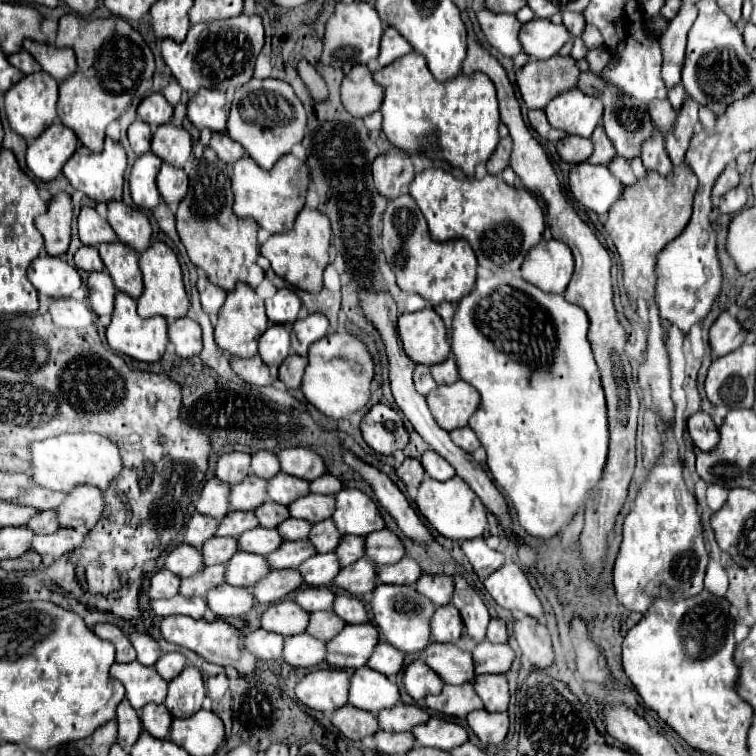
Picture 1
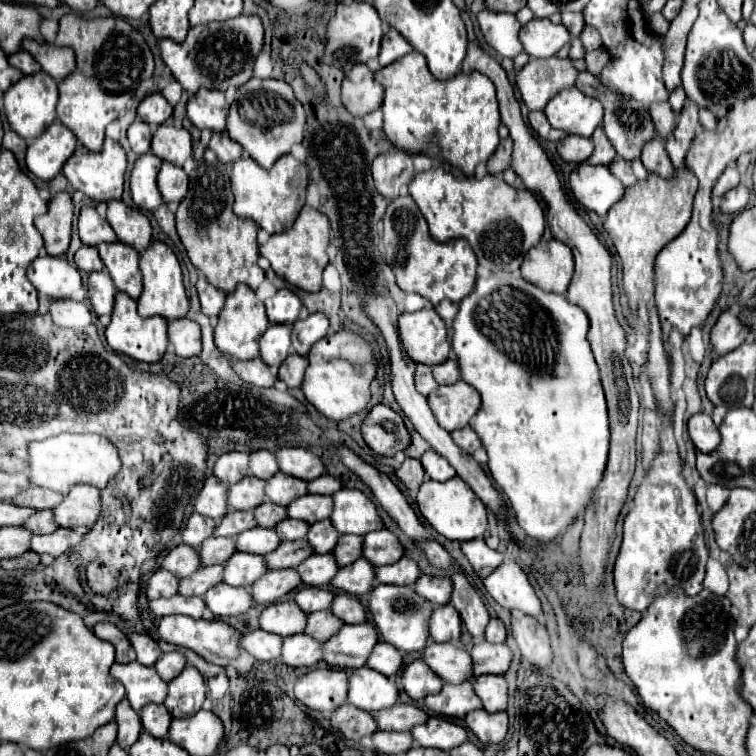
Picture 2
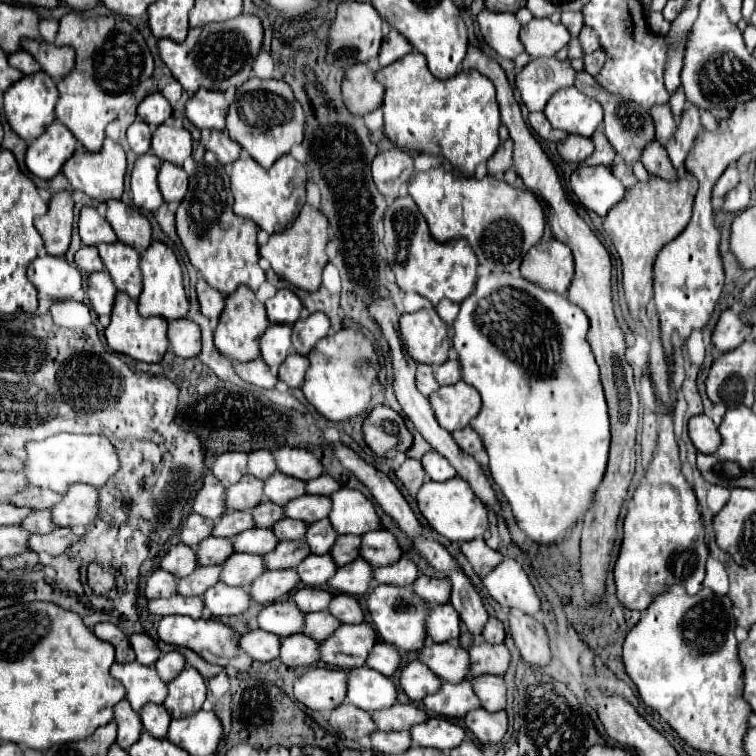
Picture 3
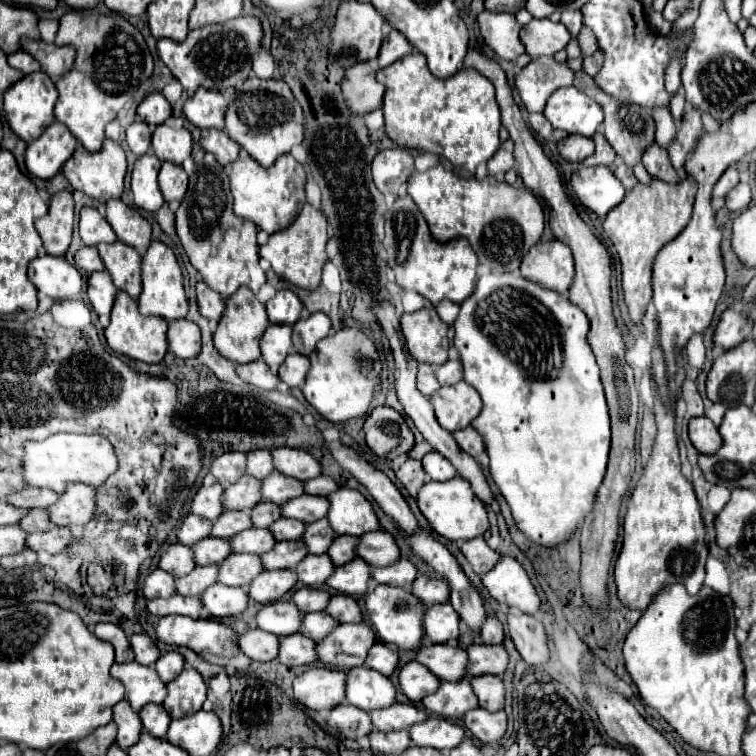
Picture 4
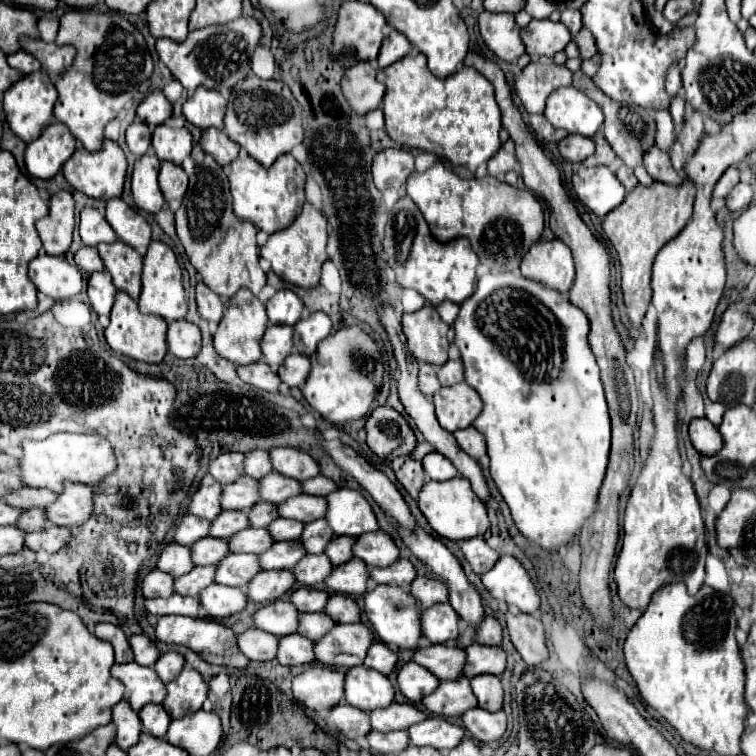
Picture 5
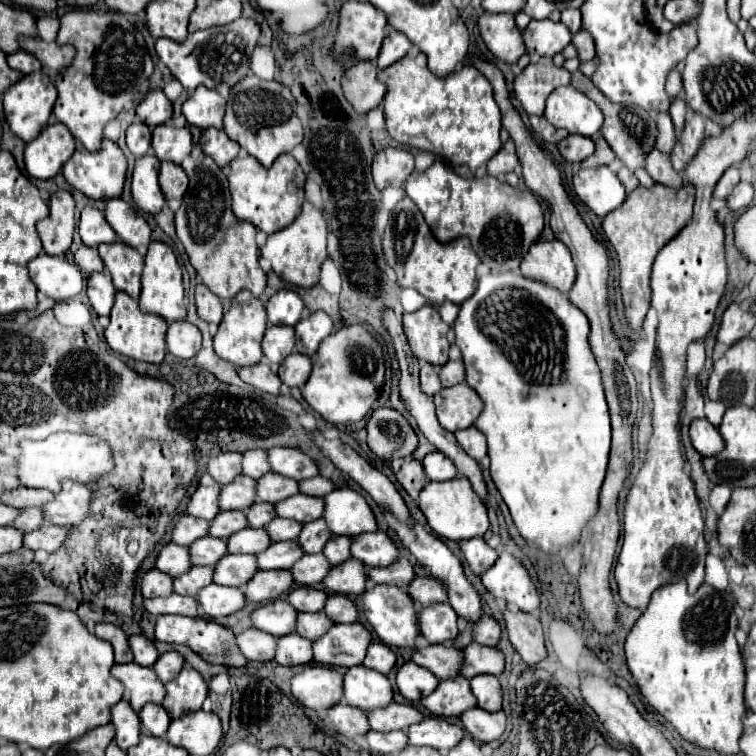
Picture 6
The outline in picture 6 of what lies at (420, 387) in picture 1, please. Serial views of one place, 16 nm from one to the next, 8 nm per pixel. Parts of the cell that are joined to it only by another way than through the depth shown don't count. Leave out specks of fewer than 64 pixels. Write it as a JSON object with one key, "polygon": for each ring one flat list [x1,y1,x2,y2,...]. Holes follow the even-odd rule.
{"polygon":[[420,362,420,388,428,396,434,396,436,392,442,390,442,384,440,384,440,376,438,376,436,366,432,366,428,362]]}

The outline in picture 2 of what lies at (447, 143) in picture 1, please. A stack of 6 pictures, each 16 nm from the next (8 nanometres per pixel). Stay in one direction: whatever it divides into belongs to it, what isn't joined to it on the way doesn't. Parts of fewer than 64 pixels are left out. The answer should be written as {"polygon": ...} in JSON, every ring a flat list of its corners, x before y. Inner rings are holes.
{"polygon":[[410,52,408,56,396,60,394,64,380,68,376,72,376,80,384,86,384,134,386,138,402,150,438,156,442,154,452,166,464,170,468,176,474,176,474,168,480,162,486,162,492,152,498,148,498,126,500,126,500,112,496,102,494,84,484,78,480,72,460,72,452,80,436,80,428,66,426,58,418,52]]}

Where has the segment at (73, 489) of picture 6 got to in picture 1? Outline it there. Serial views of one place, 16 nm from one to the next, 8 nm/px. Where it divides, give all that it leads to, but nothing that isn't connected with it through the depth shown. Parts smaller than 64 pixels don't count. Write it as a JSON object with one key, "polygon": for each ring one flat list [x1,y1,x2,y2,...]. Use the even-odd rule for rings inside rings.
{"polygon":[[76,486,56,508,56,520,64,528,92,528,102,514,102,494,94,486]]}

